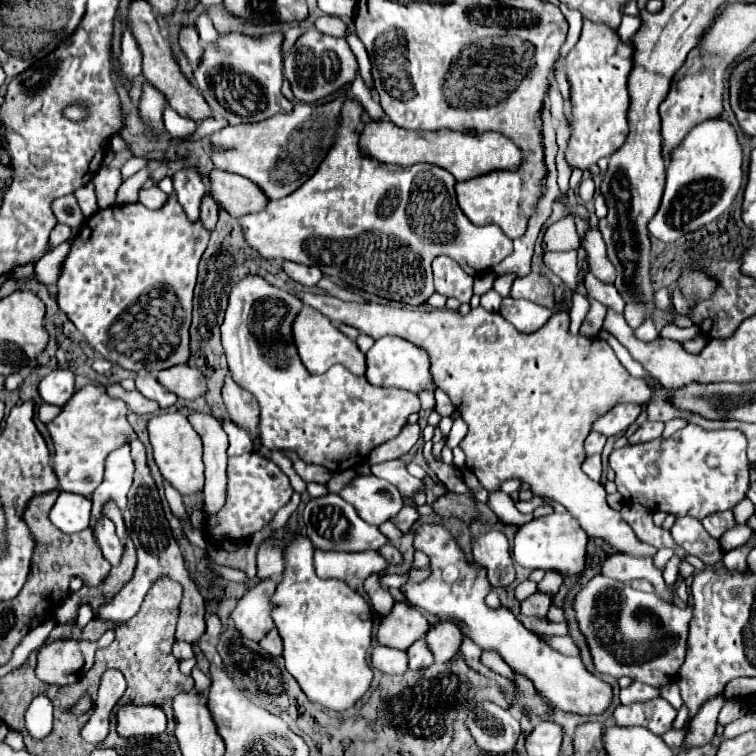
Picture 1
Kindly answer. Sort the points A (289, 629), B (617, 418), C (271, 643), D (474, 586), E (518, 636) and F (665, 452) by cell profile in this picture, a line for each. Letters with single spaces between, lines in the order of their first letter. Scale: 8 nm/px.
A
B
C
D E
F

